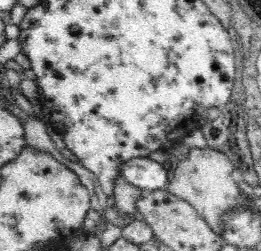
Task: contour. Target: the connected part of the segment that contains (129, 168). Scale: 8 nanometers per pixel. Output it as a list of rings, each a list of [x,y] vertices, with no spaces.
[[[138,157],[124,163],[120,172],[128,184],[144,191],[165,190],[168,187],[166,167],[149,157]]]

